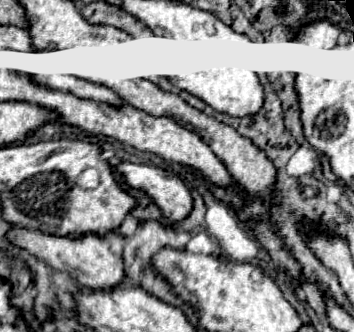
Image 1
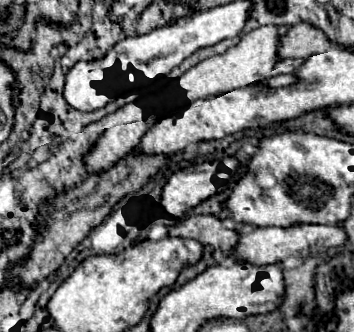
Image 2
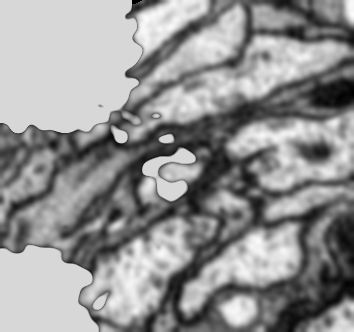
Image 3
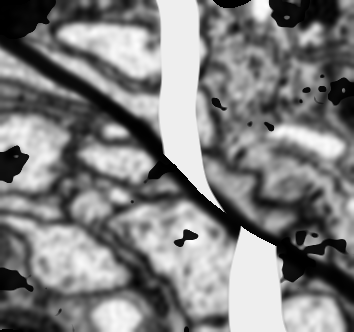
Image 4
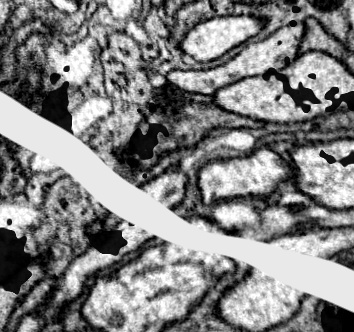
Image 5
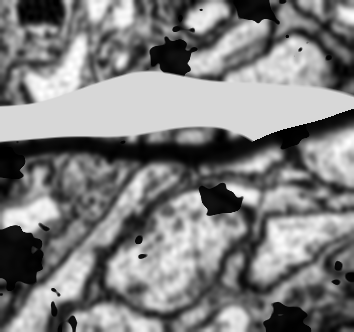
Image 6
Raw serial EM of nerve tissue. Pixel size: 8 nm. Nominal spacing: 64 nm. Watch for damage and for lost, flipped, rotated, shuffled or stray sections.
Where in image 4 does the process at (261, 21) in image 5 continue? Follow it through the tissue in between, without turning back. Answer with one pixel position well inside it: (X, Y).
(129, 47)

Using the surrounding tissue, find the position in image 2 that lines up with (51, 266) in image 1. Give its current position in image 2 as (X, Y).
(292, 264)

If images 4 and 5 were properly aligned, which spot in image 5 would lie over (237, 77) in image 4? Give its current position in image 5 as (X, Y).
(135, 63)

